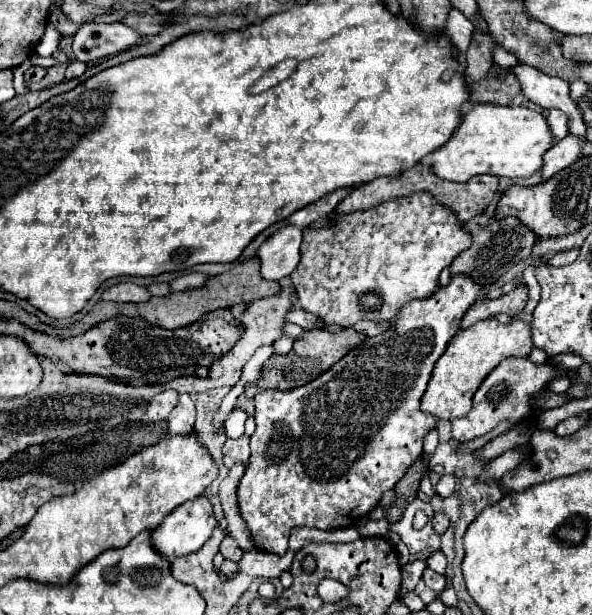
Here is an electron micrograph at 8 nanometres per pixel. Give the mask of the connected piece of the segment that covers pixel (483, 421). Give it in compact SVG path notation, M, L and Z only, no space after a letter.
M528 356L506 358L502 364L498 364L486 376L486 380L476 390L476 394L472 398L472 402L474 402L472 410L462 418L452 420L452 438L458 440L458 442L468 442L468 440L486 436L500 422L510 422L510 430L516 430L516 428L522 428L522 426L538 428L534 398L536 398L536 394L544 392L554 378L560 378L560 376L568 378L568 370L556 368L550 362L534 364Z

